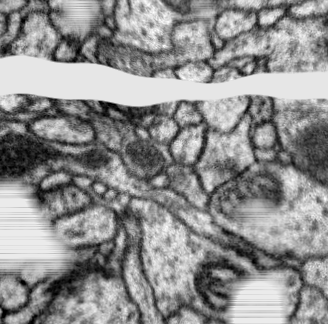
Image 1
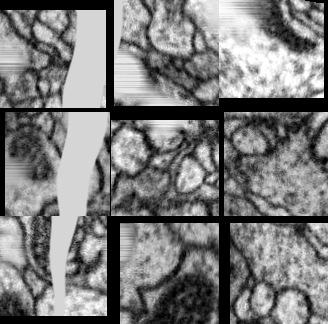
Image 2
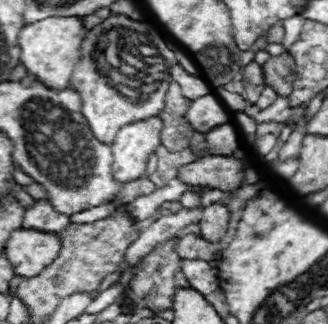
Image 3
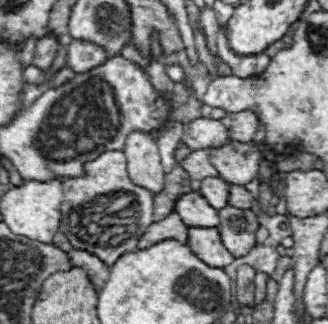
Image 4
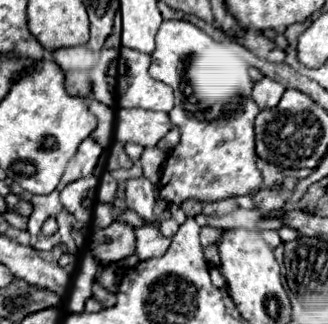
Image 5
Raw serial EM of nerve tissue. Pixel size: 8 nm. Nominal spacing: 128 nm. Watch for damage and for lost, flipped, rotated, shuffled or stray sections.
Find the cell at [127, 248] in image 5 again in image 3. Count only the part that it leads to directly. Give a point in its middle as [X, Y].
[221, 171]

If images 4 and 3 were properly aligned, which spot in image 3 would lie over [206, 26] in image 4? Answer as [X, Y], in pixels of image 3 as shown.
[142, 279]

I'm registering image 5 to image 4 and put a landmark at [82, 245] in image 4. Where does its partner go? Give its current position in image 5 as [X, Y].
[107, 53]

